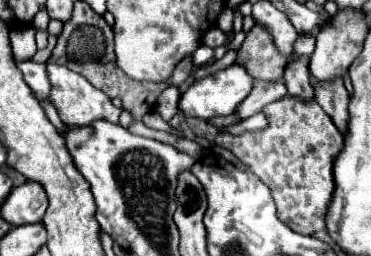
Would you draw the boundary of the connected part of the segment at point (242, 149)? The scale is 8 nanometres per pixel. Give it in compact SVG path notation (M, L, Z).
M285 96L267 104L263 114L269 120L267 128L243 136L215 136L215 146L233 152L269 186L283 224L299 234L315 234L325 228L323 216L333 192L333 158L343 148L344 135L313 98L295 100L295 96Z

